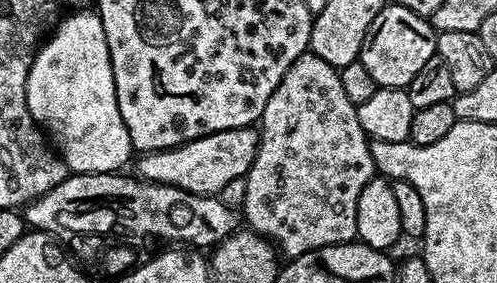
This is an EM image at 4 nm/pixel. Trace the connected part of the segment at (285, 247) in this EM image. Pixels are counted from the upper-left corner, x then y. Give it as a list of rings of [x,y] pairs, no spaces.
[[[302,54],[289,64],[289,72],[281,76],[281,84],[269,96],[259,130],[257,156],[247,173],[245,200],[241,207],[246,225],[272,243],[284,259],[305,256],[317,248],[357,238],[357,199],[361,188],[376,177],[375,161],[371,155],[368,131],[361,128],[359,107],[349,100],[341,85],[339,70],[325,64],[321,56]]]

